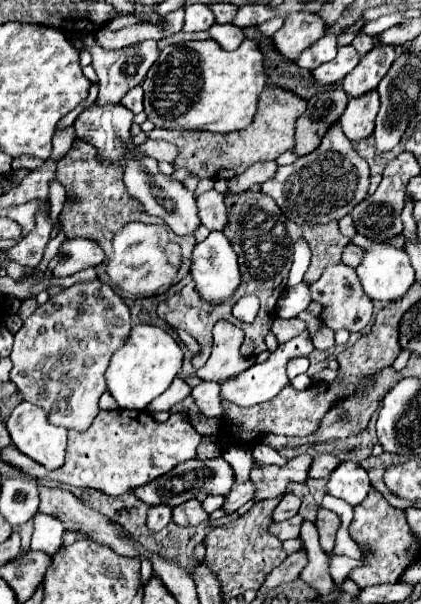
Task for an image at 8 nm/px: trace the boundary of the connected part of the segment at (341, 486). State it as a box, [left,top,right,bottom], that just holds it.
[327,461,371,507]

